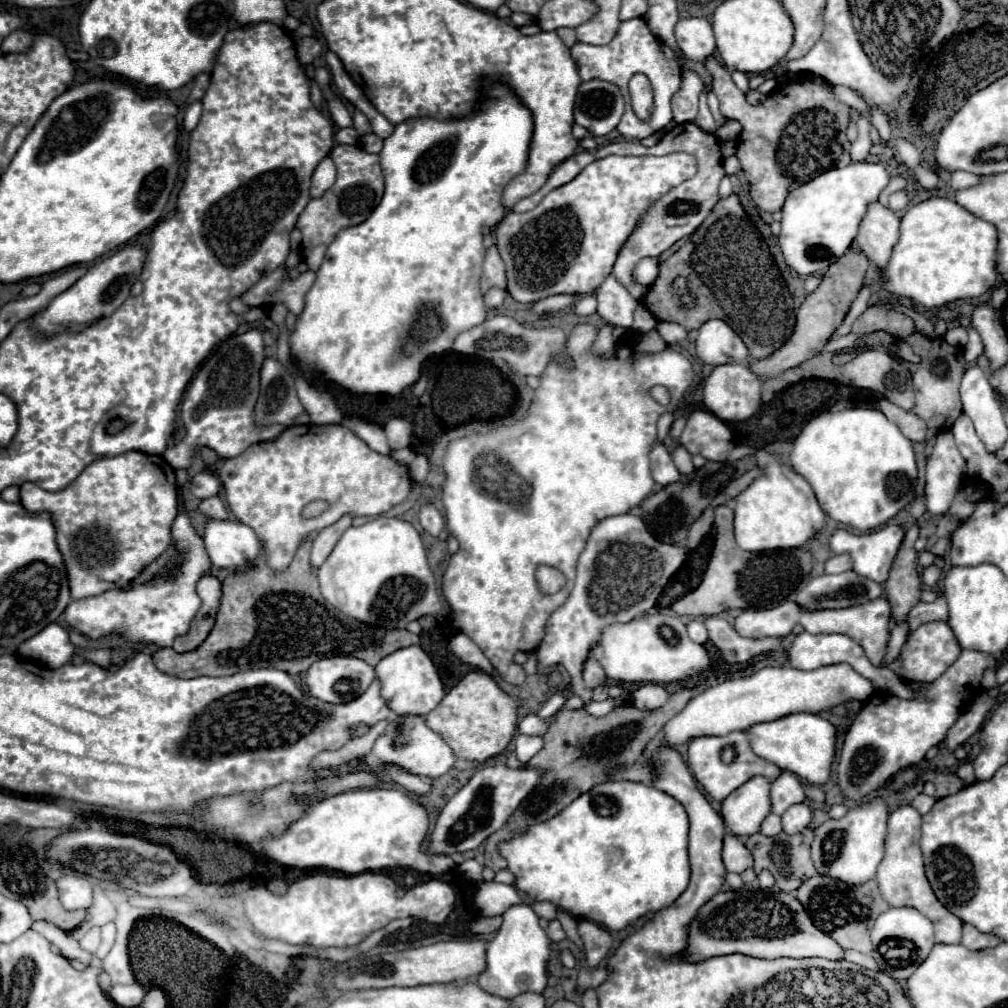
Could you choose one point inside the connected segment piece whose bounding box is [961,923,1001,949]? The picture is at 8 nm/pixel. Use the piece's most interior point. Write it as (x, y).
(972, 938)

